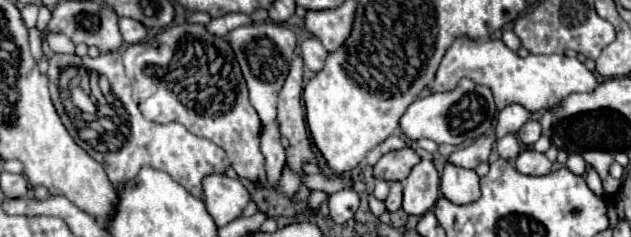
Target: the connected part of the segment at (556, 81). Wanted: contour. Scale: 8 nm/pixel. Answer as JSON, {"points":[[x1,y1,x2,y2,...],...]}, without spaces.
{"points":[[460,37,452,43,442,65,438,67,436,79,430,85,432,91,450,91,462,77,470,77,480,85,488,85,494,93,498,109,504,109,512,103,522,105,530,113,558,107,572,93,592,93,598,87,598,81,592,71,588,71,578,59,566,55,528,55,518,57,498,39,482,39,480,43]]}

